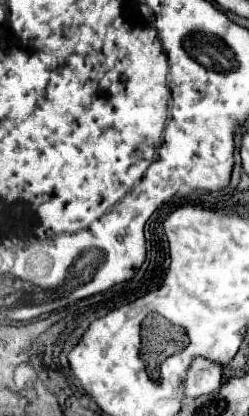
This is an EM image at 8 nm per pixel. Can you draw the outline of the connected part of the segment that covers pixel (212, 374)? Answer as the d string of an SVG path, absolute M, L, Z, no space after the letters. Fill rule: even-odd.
M196 358L187 371L187 380L185 380L187 396L197 398L215 392L215 388L223 384L222 368L217 362Z

